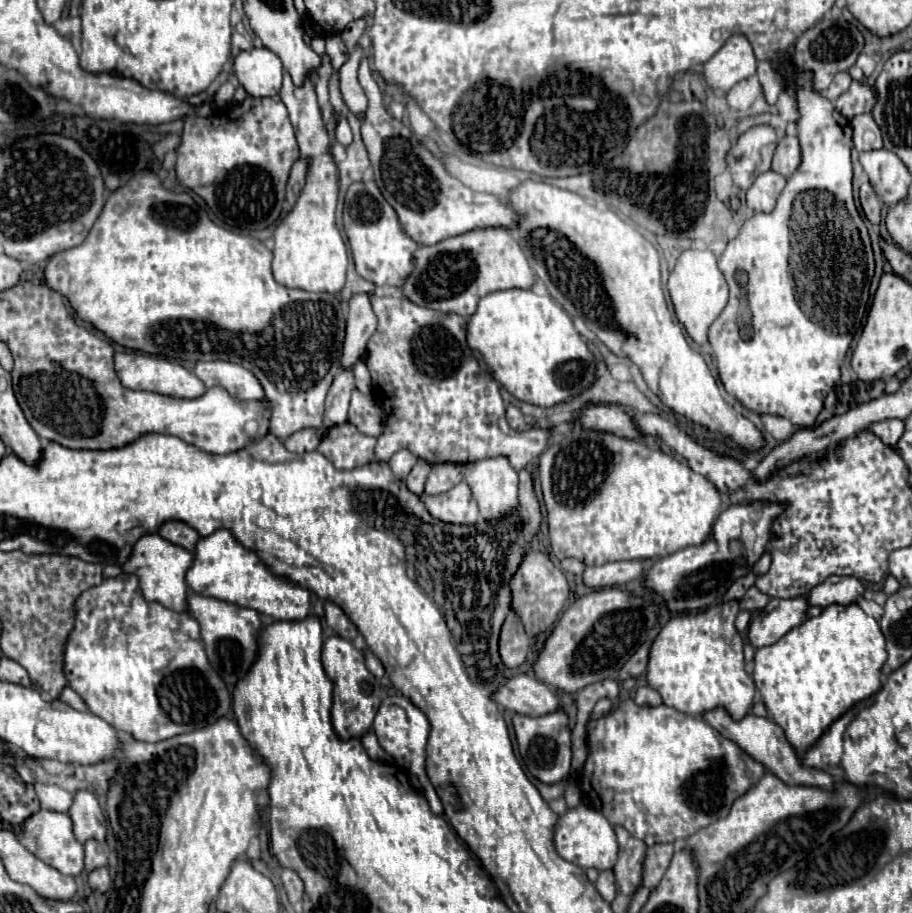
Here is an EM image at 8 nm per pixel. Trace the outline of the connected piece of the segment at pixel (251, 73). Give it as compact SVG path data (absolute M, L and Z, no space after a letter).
M267 48L239 52L233 60L233 72L251 96L275 96L281 90L283 66L279 56Z

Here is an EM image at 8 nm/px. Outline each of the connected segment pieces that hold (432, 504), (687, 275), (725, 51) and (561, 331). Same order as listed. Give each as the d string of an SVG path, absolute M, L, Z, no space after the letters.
M459 482L449 492L437 496L421 496L429 514L441 522L449 524L477 524L479 510L471 494L471 488L465 482Z
M685 250L679 258L675 268L669 274L669 296L675 308L675 314L679 318L679 322L685 326L687 334L691 336L691 340L699 346L707 344L707 330L711 326L711 322L721 314L721 310L727 304L727 282L721 274L721 270L717 268L717 260L713 256L713 252L709 250Z
M733 34L723 48L705 64L703 76L713 90L727 92L733 84L753 76L757 58L743 34Z
M511 288L483 296L467 322L467 344L481 354L491 376L503 384L511 396L535 406L555 406L577 396L595 382L595 358L573 328L571 318L549 296L539 296L531 290Z

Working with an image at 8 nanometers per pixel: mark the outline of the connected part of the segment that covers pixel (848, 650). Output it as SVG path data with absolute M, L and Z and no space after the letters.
M831 604L823 608L819 616L807 618L803 624L791 628L773 646L763 646L755 652L753 682L767 706L769 716L785 730L785 736L793 744L793 748L797 752L805 752L823 736L823 732L827 732L827 728L837 718L841 718L849 708L881 688L879 670L885 660L885 638L879 630L877 620L867 616L857 604Z

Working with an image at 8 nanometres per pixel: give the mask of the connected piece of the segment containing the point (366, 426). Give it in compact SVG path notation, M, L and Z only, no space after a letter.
M353 390L349 404L349 422L359 428L359 432L369 436L379 436L383 432L385 414L359 390Z

